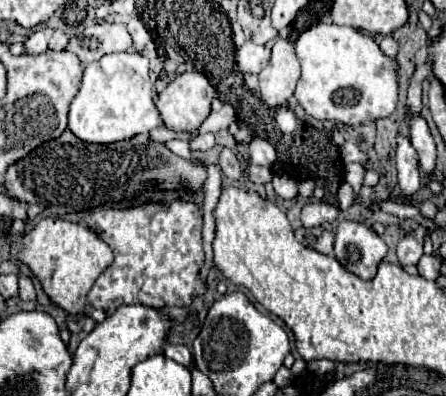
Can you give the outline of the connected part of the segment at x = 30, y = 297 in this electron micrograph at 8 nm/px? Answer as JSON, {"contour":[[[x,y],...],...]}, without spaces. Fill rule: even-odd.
{"contour":[[[20,277],[20,299],[22,299],[24,303],[28,303],[28,301],[34,301],[34,299],[36,299],[34,285],[32,285],[32,281],[30,281],[28,277]]]}

